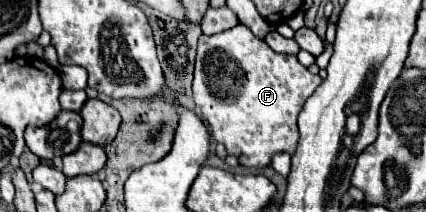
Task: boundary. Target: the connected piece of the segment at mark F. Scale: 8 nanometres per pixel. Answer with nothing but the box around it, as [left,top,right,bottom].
[193,25,321,169]

